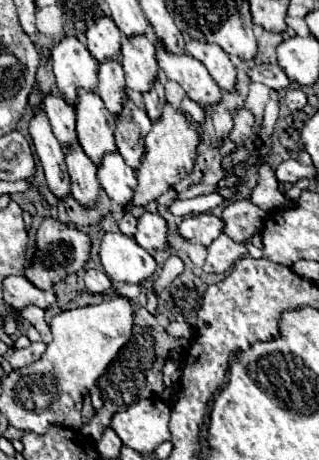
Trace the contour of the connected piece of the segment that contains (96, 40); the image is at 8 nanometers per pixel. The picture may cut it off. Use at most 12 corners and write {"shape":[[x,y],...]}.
{"shape":[[107,16],[87,28],[87,48],[97,60],[117,58],[121,32]]}

